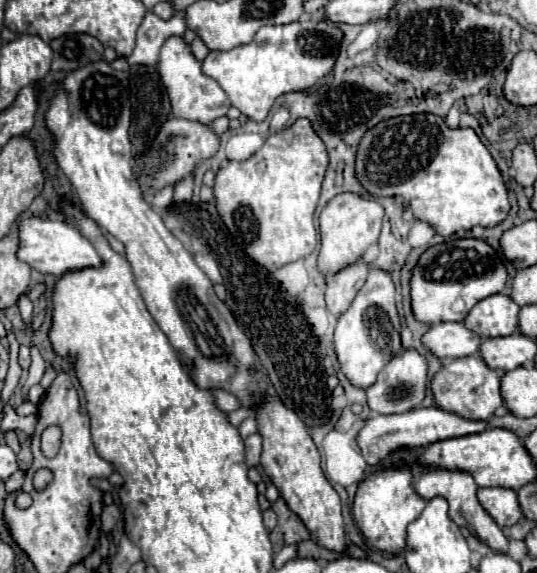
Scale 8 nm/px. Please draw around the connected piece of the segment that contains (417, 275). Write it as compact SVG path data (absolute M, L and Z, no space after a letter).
M449 240L427 248L411 274L411 308L423 324L463 322L467 312L483 298L505 290L507 270L493 248L483 240Z

